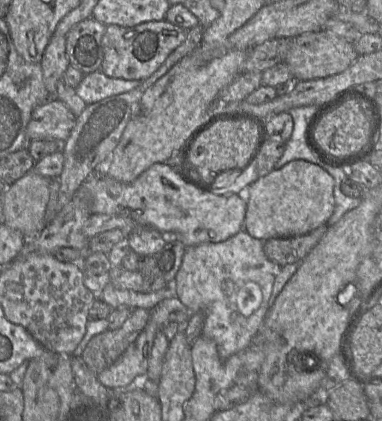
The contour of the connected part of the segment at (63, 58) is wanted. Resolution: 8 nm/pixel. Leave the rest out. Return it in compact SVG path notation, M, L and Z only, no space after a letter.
M53 35L40 62L43 80L51 97L57 97L57 83L70 65L66 54L66 36Z

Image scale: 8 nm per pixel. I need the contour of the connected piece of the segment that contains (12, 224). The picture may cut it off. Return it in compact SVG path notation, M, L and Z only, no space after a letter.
M34 168L24 176L8 185L1 195L3 204L3 223L23 235L23 244L38 238L46 226L45 213L50 198L51 179L40 175Z

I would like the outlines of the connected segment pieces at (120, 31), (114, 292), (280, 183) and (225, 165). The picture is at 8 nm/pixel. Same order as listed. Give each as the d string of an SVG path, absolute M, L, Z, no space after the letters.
M166 20L143 22L133 27L106 25L102 38L104 58L100 71L111 78L143 81L184 42L187 31Z
M106 277L106 285L102 289L99 298L114 310L118 307L129 307L130 309L143 308L151 310L155 308L161 301L175 296L175 286L167 285L167 287L151 293L135 292L131 290L120 290L108 281Z
M303 159L292 160L248 187L243 228L252 237L267 241L307 234L326 226L335 206L333 189L334 178L322 166Z
M249 120L218 121L205 130L192 144L189 161L197 169L205 184L210 184L221 171L249 161L259 142L258 128Z

